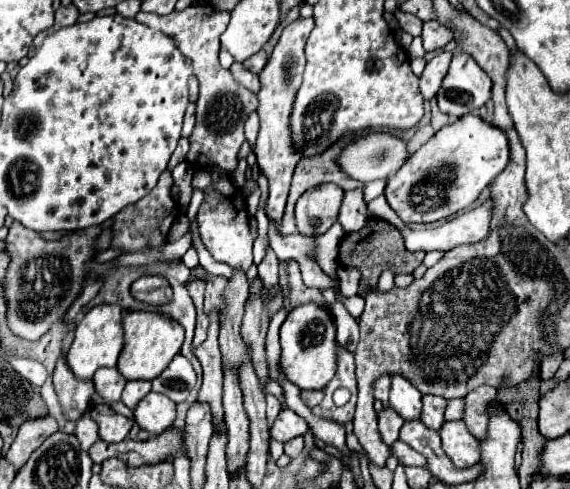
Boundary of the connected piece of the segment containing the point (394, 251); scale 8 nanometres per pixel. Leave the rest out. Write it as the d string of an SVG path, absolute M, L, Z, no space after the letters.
M369 217L363 229L355 233L347 233L339 247L339 265L361 271L361 283L359 283L359 293L357 293L359 297L365 297L367 289L377 287L377 279L381 271L389 269L393 273L413 273L423 263L423 257L425 257L423 251L415 251L415 253L407 251L399 229L395 229L385 219L377 219L377 217Z

